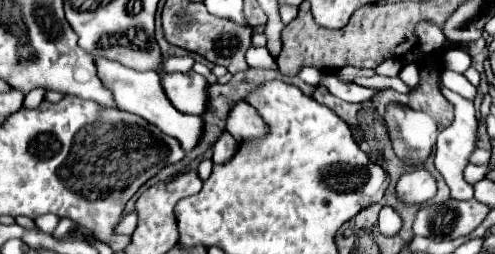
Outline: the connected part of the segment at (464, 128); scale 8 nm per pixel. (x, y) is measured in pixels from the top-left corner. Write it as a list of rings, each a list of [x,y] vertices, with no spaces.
[[[440,85],[440,91],[442,95],[454,105],[454,111],[456,111],[456,117],[452,121],[450,127],[446,127],[440,135],[438,135],[438,141],[436,141],[436,153],[434,153],[434,167],[438,169],[438,173],[444,177],[446,185],[450,187],[452,191],[452,197],[454,199],[472,199],[474,195],[474,187],[464,179],[464,167],[468,165],[468,159],[470,159],[470,153],[476,149],[476,127],[478,127],[478,121],[474,117],[474,105],[470,99],[464,99],[462,95],[446,89],[444,85]]]

